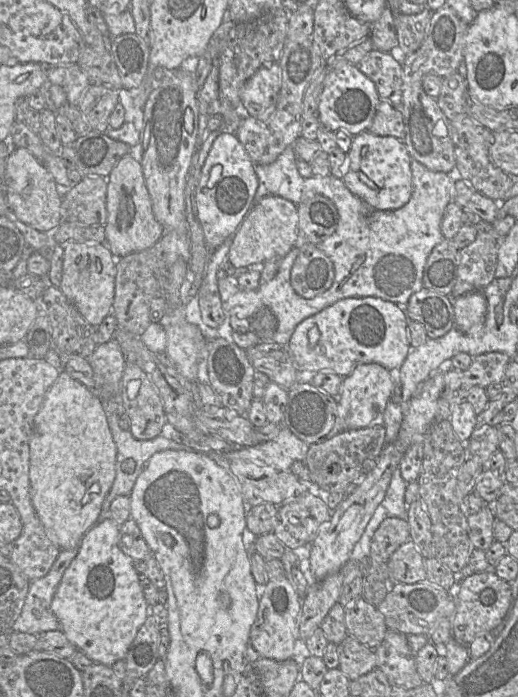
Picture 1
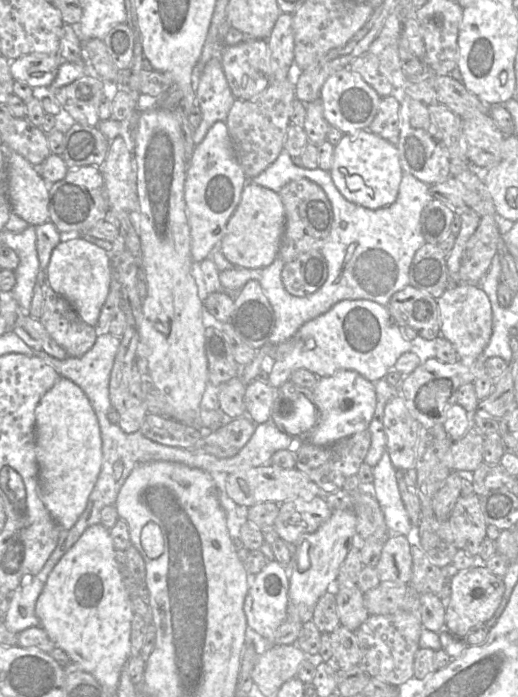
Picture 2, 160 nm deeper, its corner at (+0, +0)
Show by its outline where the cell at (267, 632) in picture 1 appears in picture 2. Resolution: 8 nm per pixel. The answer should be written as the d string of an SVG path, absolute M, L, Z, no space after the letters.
M277 560L255 575L244 601L247 625L272 641L278 627L288 618L289 579L286 569Z

